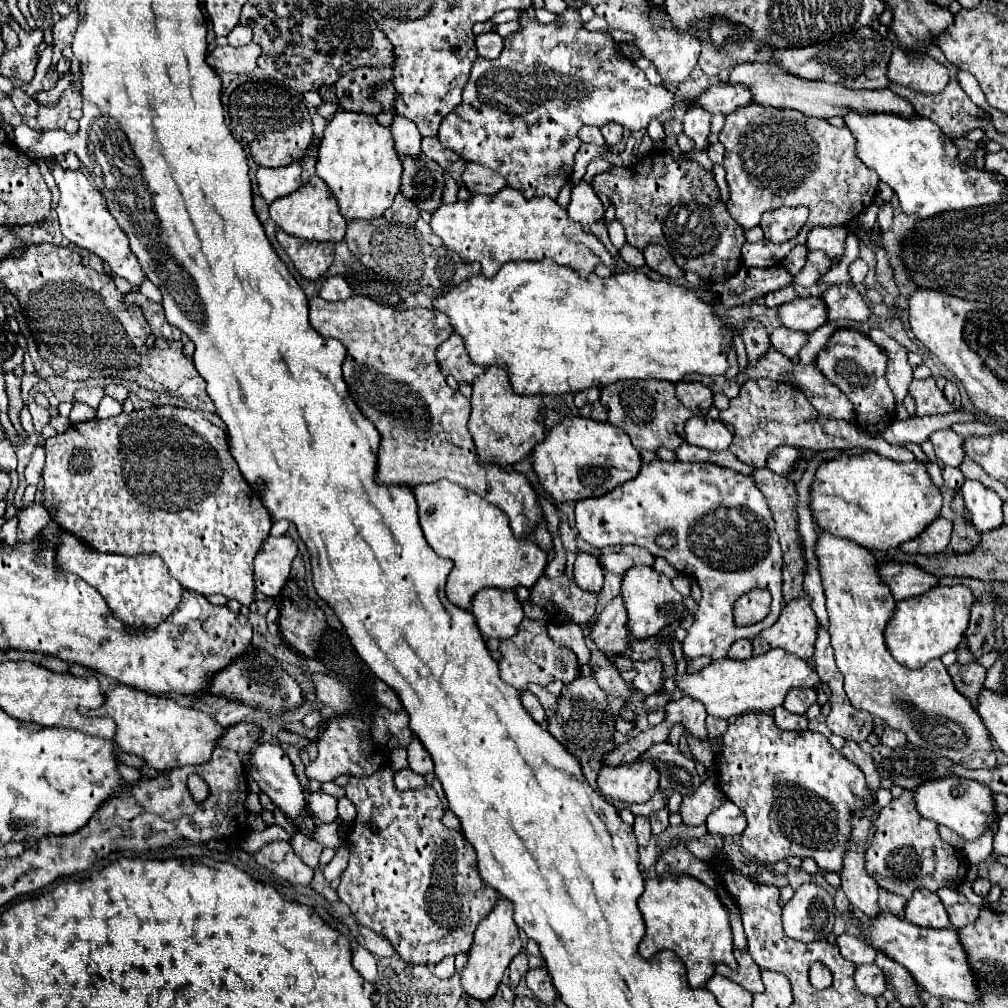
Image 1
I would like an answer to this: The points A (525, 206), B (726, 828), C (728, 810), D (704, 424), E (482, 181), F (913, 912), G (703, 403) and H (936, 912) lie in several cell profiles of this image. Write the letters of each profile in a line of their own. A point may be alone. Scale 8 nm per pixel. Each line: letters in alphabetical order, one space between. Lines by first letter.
A
B C
D
E
F H
G

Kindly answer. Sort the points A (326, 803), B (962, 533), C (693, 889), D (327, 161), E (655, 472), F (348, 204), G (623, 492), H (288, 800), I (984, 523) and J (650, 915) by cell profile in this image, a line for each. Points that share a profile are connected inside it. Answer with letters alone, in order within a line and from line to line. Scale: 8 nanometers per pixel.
A
B
C J
D F
E G
H
I

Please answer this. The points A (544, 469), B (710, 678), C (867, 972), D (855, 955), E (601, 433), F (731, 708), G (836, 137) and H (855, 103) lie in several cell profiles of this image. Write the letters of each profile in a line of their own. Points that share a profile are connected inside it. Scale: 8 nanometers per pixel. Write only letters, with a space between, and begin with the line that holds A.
A E
B F
C
D
G
H

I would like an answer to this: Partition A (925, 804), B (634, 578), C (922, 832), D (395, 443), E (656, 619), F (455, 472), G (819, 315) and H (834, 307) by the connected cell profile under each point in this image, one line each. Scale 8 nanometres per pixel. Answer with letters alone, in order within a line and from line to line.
A
B E
C
D F
G
H

